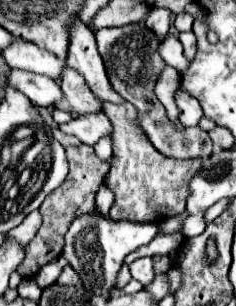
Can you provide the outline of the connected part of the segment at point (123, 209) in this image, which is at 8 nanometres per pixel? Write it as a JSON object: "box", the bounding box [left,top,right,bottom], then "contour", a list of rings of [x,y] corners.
{"box":[99,100,201,222],"contour":[[[99,100],[103,102],[103,108],[107,108],[105,116],[109,118],[111,126],[113,126],[113,158],[111,158],[111,170],[109,170],[109,178],[107,178],[107,186],[111,188],[111,192],[115,194],[115,202],[111,206],[109,216],[113,220],[135,220],[135,222],[163,222],[167,218],[173,218],[181,212],[185,212],[185,200],[187,200],[187,184],[193,178],[193,174],[201,168],[201,160],[173,160],[167,158],[163,154],[159,154],[151,142],[147,140],[147,136],[143,136],[143,130],[137,126],[135,122],[135,108],[129,102],[121,102],[121,104],[111,104],[107,100]]]}

